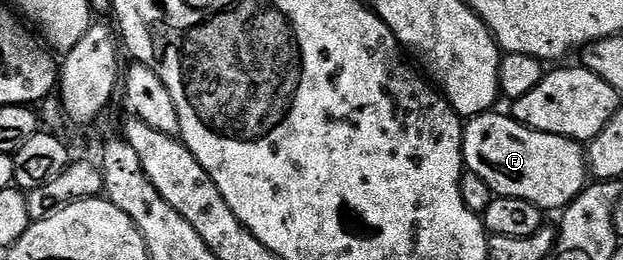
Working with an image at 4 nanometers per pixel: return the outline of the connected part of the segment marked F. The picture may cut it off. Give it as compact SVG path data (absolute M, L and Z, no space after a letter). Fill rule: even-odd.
M487 112L478 114L465 123L462 131L462 160L469 173L480 176L495 195L519 198L536 204L544 212L561 211L570 205L588 185L586 151L573 138L549 134L520 124L509 113Z

